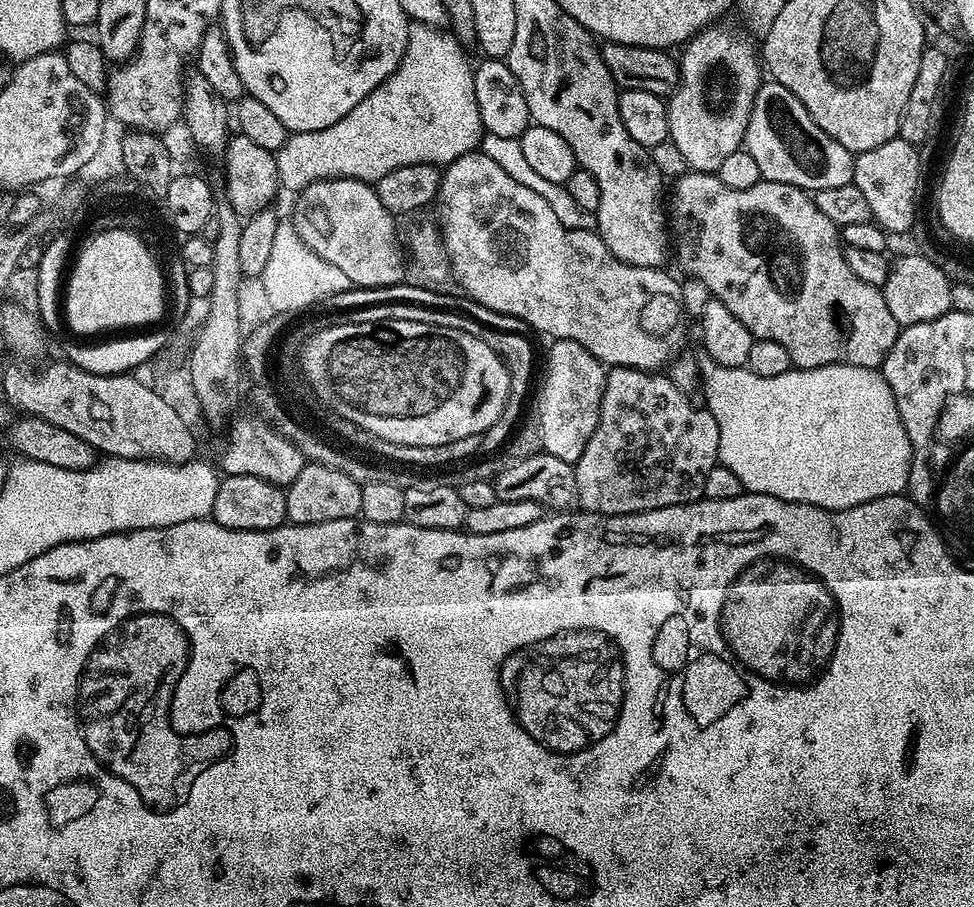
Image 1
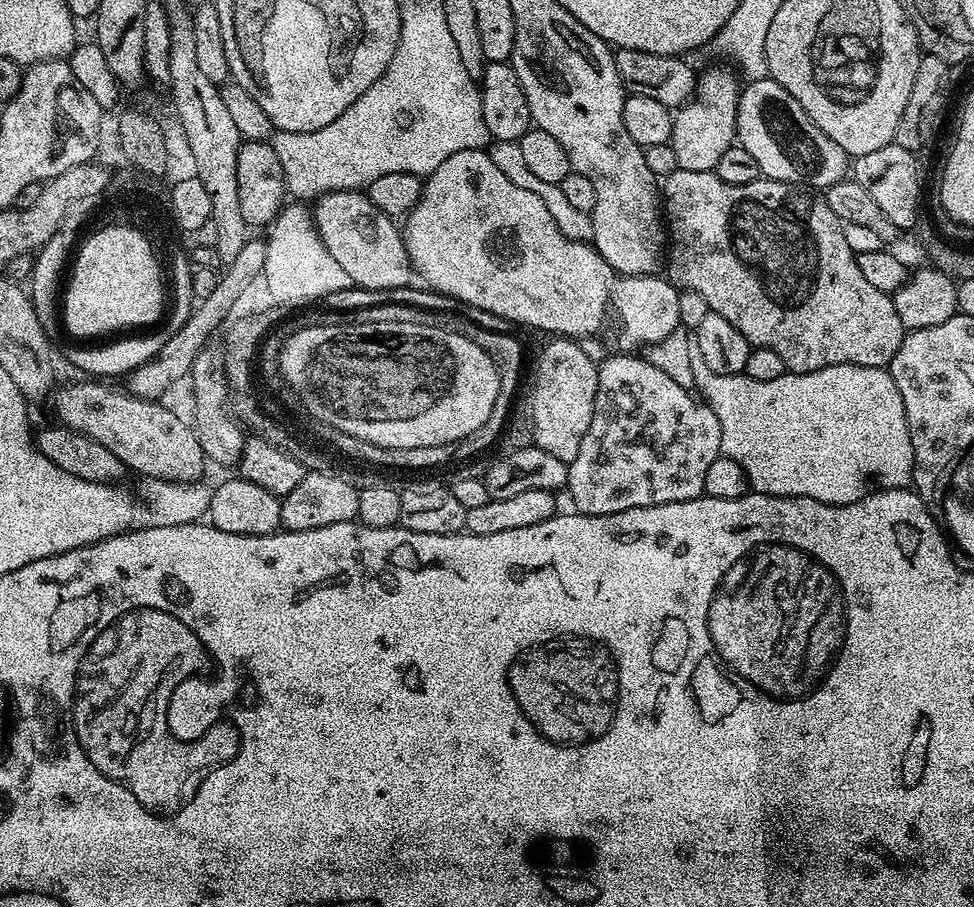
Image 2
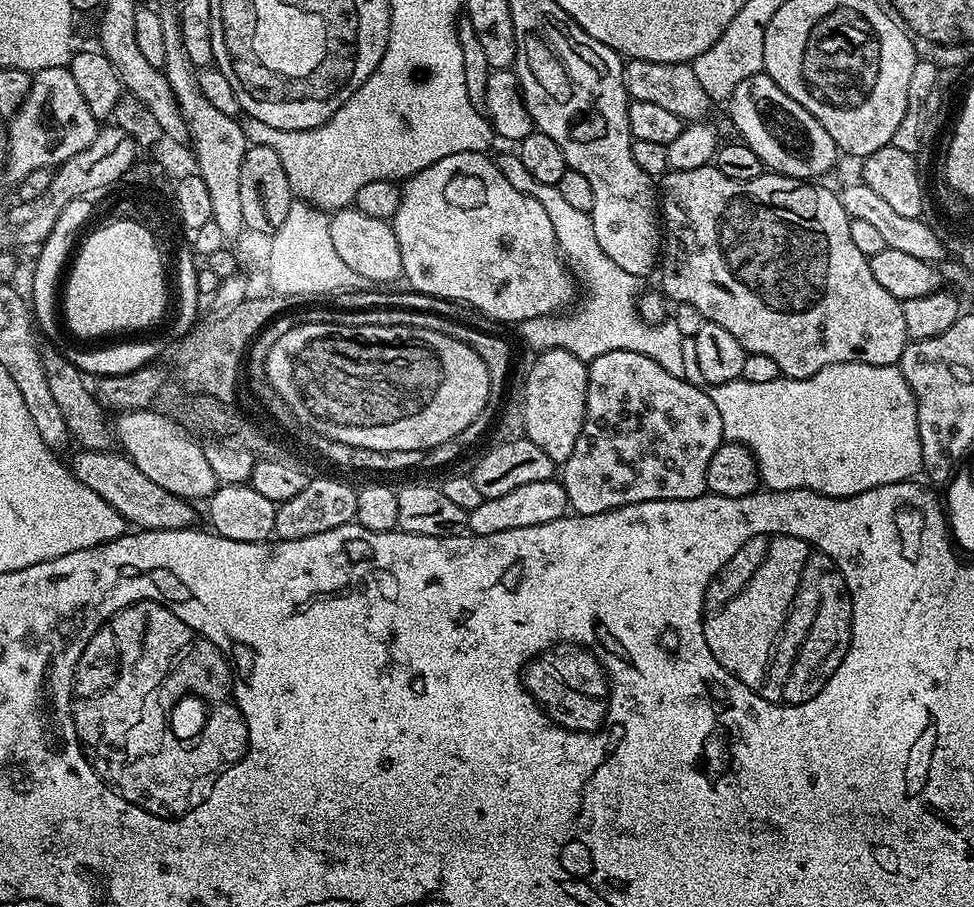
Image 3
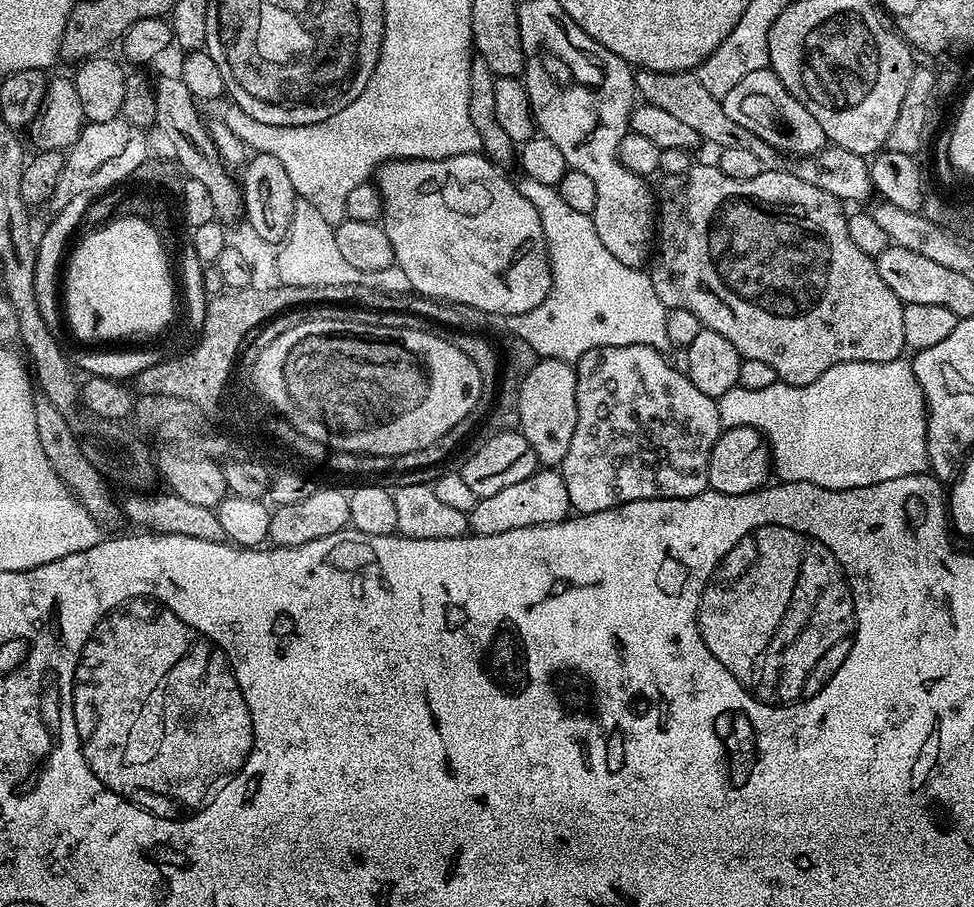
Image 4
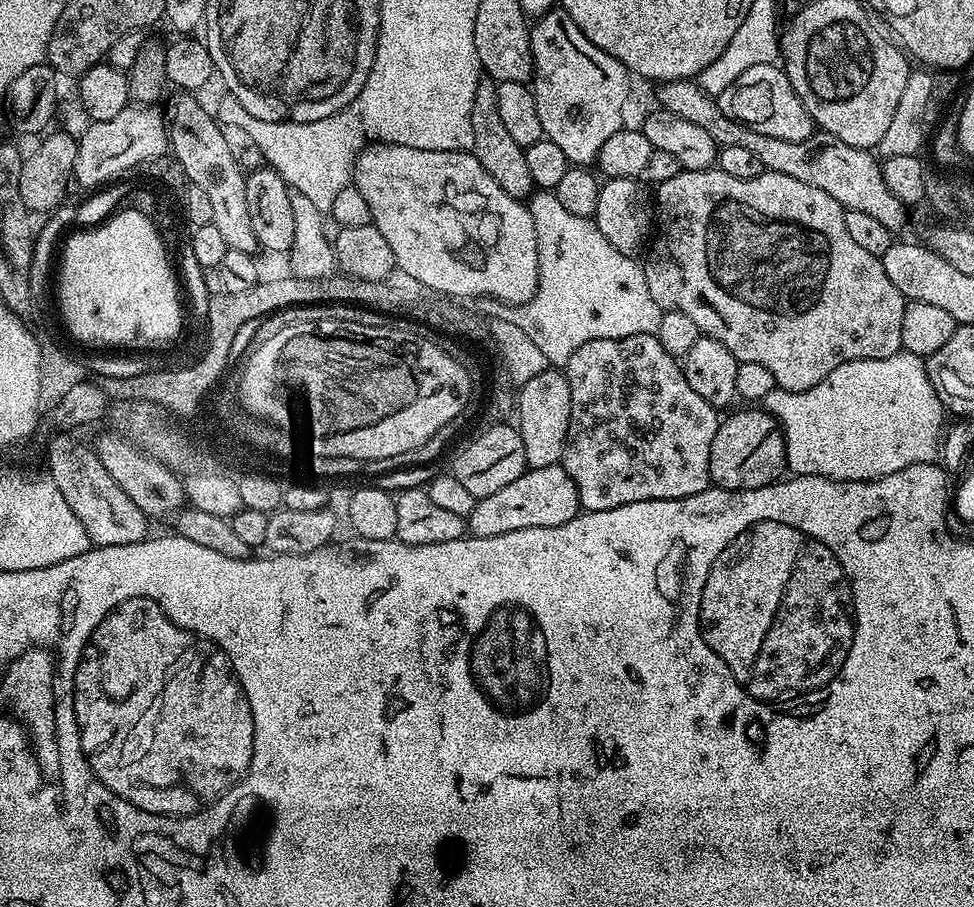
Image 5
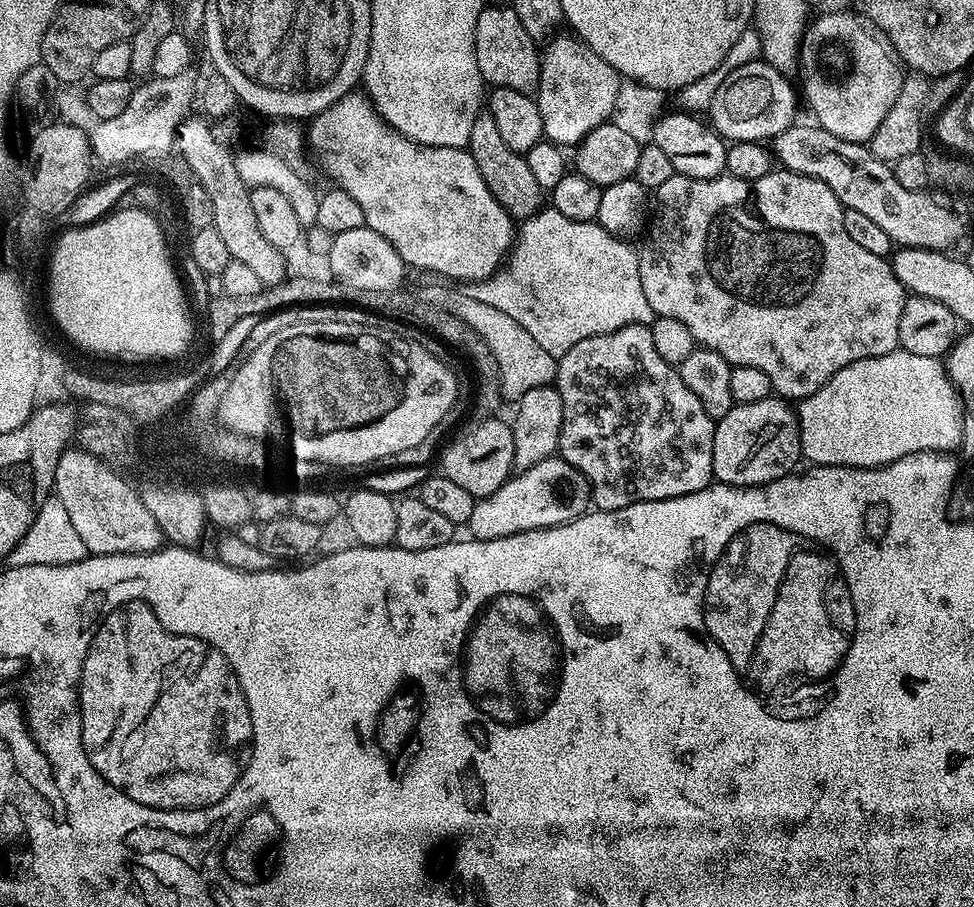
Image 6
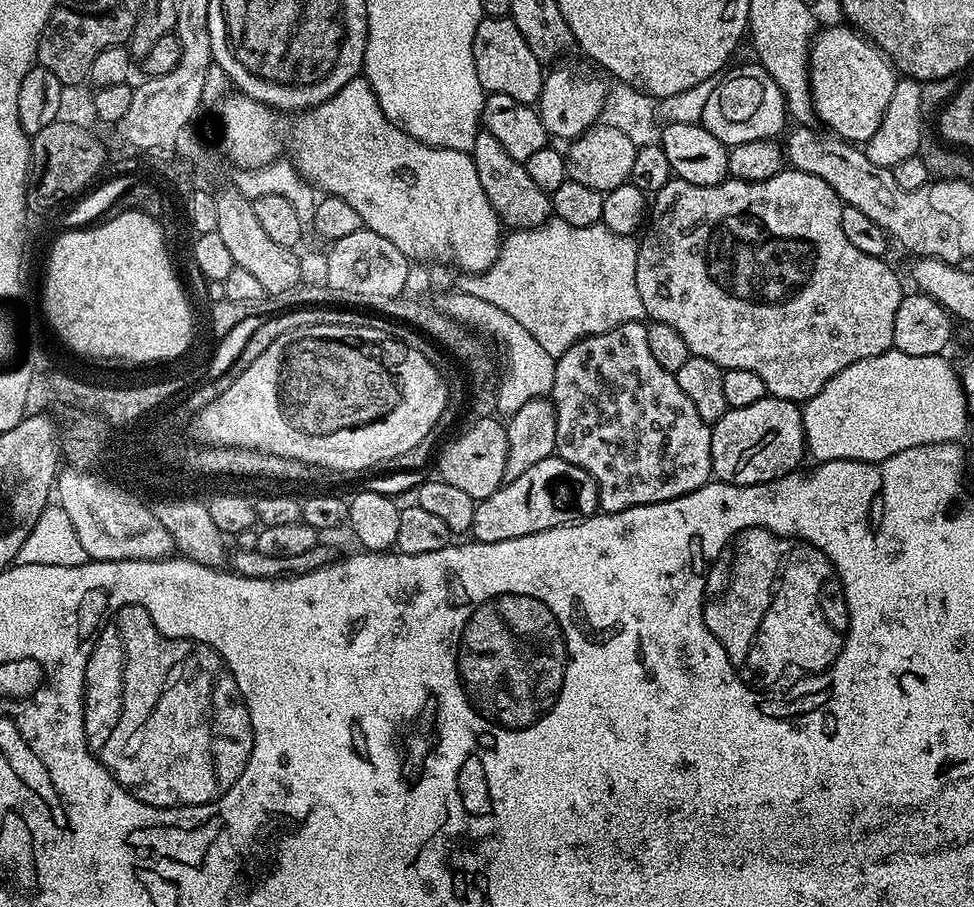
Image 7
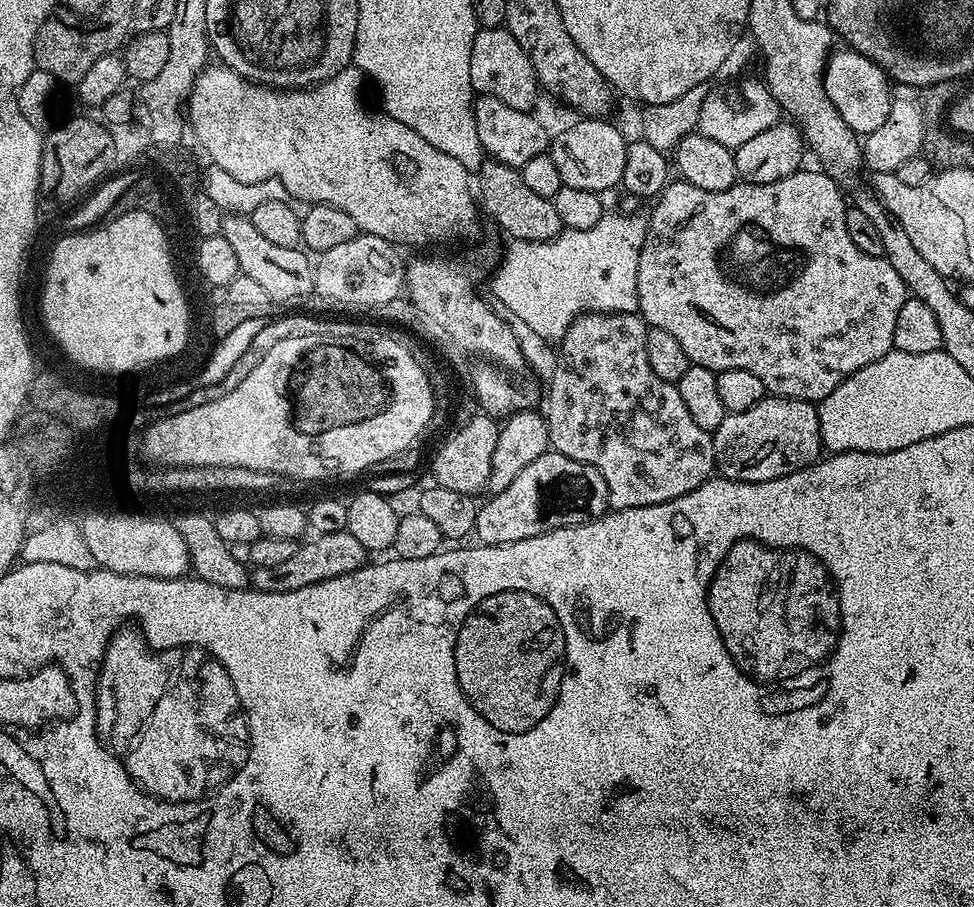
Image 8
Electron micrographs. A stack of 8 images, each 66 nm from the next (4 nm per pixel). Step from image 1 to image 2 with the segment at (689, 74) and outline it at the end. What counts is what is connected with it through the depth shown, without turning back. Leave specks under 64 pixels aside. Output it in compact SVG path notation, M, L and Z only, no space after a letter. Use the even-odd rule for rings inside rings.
M708 68L705 72L701 71L694 84L695 91L712 92L712 104L689 102L673 115L670 143L677 168L699 172L713 171L718 166L718 158L722 158L722 154L726 154L726 150L730 150L737 143L736 119L742 80L735 71L732 72L727 72L724 68Z

